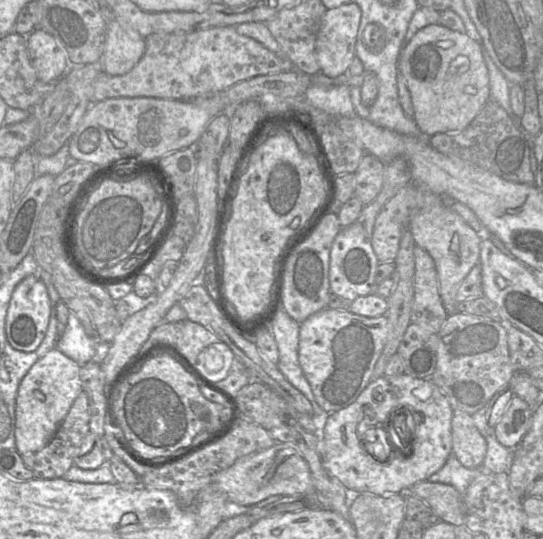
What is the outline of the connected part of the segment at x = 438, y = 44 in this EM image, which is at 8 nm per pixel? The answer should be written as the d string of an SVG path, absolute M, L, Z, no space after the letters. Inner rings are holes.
M439 24L425 26L401 50L398 69L410 92L414 121L426 138L461 132L490 100L489 72L482 45L466 33Z

